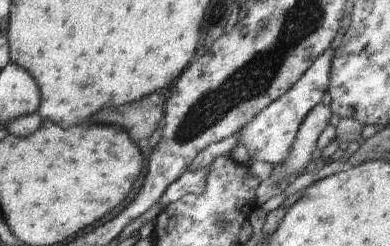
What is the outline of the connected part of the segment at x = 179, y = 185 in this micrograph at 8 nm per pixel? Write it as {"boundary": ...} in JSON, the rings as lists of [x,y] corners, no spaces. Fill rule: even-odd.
{"boundary":[[[203,167],[196,171],[186,171],[178,180],[164,191],[157,205],[166,208],[170,203],[175,203],[188,194],[202,195],[204,193],[206,181],[208,181],[208,171],[210,167]]]}

